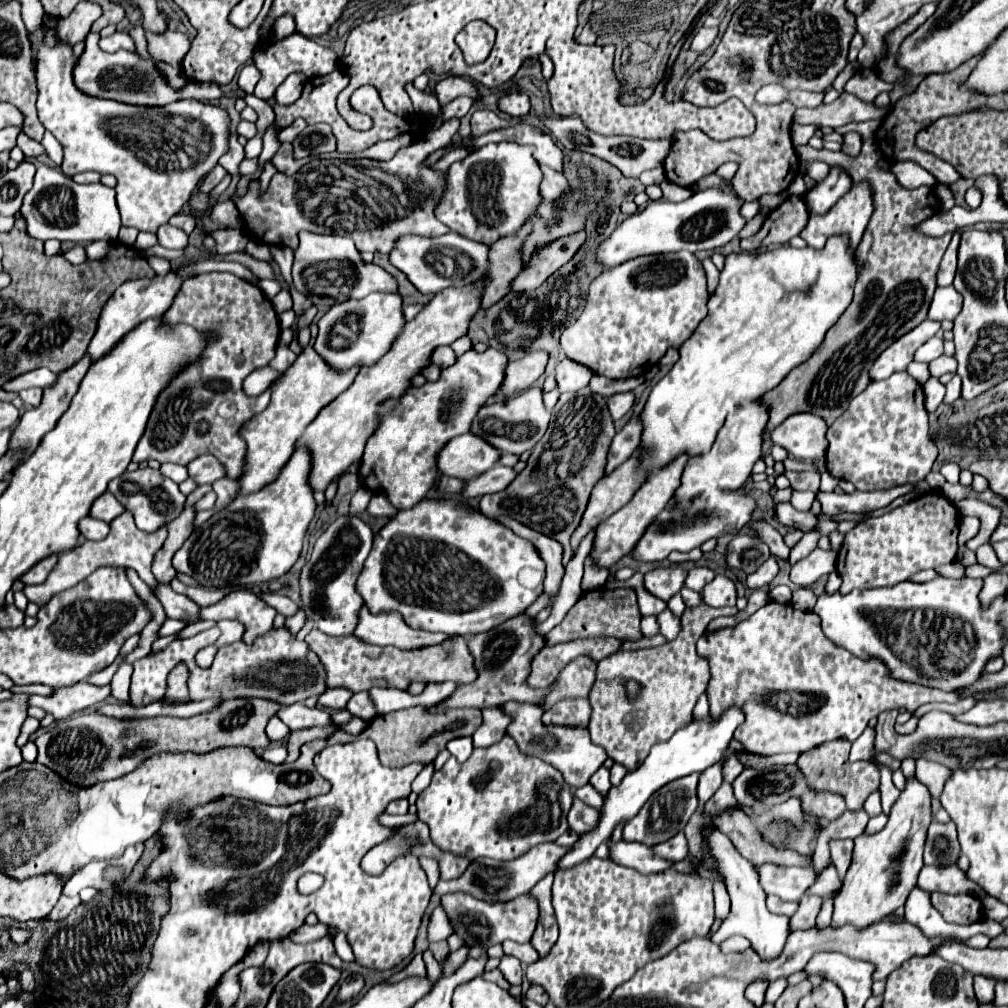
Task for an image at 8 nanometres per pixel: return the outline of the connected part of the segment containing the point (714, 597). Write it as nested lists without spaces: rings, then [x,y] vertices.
[[[718,574],[704,590],[702,590],[702,602],[712,606],[712,608],[720,608],[720,606],[734,606],[736,604],[736,586],[734,582],[724,576]]]

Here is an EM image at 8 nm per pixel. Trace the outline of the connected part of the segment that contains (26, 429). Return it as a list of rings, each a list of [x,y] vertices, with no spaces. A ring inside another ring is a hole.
[[[84,354],[78,364],[74,364],[72,368],[68,368],[68,372],[60,372],[60,374],[58,374],[58,380],[56,380],[56,384],[52,384],[52,388],[44,388],[40,406],[30,408],[30,410],[24,412],[24,416],[20,418],[18,426],[14,428],[12,440],[10,440],[10,446],[12,446],[12,448],[24,448],[24,454],[26,454],[24,458],[28,458],[28,456],[36,450],[36,446],[38,446],[40,440],[42,440],[42,436],[44,436],[46,432],[50,432],[50,430],[54,428],[54,424],[58,422],[58,418],[68,410],[70,400],[72,400],[72,396],[76,394],[78,384],[80,384],[80,380],[84,378],[84,374],[88,372],[90,364],[92,364],[92,358],[90,358],[88,354]]]

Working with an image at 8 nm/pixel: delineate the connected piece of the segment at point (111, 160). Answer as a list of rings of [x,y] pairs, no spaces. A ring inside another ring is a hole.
[[[48,30],[42,38],[42,46],[38,46],[36,52],[36,78],[38,78],[38,116],[40,122],[44,124],[44,128],[48,132],[54,134],[54,138],[58,142],[62,142],[64,146],[64,174],[66,176],[74,176],[78,172],[86,172],[86,170],[94,170],[98,174],[114,174],[118,184],[116,184],[116,202],[118,202],[118,210],[122,216],[122,226],[134,226],[140,232],[156,232],[158,226],[166,224],[174,214],[178,214],[182,210],[182,206],[190,200],[192,192],[196,190],[198,182],[216,166],[218,158],[228,150],[228,128],[220,128],[220,124],[214,124],[216,120],[212,120],[216,114],[212,114],[212,108],[206,108],[206,102],[198,102],[198,100],[180,100],[180,102],[194,102],[196,112],[188,114],[192,118],[192,124],[200,124],[200,132],[192,136],[202,136],[198,138],[198,152],[192,156],[184,156],[180,152],[180,148],[176,148],[176,144],[172,144],[172,148],[162,150],[162,146],[156,144],[156,140],[152,140],[154,148],[146,150],[146,138],[144,136],[134,136],[134,128],[136,128],[136,116],[142,114],[146,116],[164,116],[164,108],[146,108],[146,106],[130,106],[130,104],[122,104],[122,102],[114,102],[114,100],[104,100],[104,98],[96,98],[96,96],[86,96],[84,92],[80,92],[72,80],[72,70],[78,62],[78,58],[72,54],[72,46],[60,42],[60,38],[56,36],[56,30]],[[108,124],[116,124],[118,132],[116,134],[108,134]]]

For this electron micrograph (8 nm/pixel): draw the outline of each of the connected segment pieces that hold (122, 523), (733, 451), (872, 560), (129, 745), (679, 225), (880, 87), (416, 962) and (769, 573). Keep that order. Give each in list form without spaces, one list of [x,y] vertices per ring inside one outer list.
[[[124,512],[116,520],[110,522],[110,532],[108,532],[108,536],[104,540],[100,540],[100,542],[86,540],[82,544],[76,544],[76,548],[58,554],[56,568],[52,568],[52,572],[48,574],[48,580],[44,584],[38,584],[38,586],[24,586],[24,594],[28,596],[30,602],[34,602],[40,608],[44,608],[44,604],[48,604],[48,600],[52,600],[52,596],[56,596],[56,594],[72,588],[74,584],[86,580],[96,568],[106,566],[106,564],[116,564],[116,566],[132,568],[132,570],[138,572],[138,576],[148,586],[156,586],[156,578],[152,576],[150,566],[152,566],[152,560],[154,560],[156,552],[162,548],[164,540],[166,540],[166,526],[160,528],[158,532],[146,534],[146,532],[142,532],[142,530],[136,528],[132,514]]]
[[[756,400],[752,404],[740,404],[732,416],[724,422],[724,428],[720,428],[712,448],[704,456],[690,458],[686,464],[686,470],[682,474],[682,484],[676,490],[674,498],[684,506],[698,494],[710,494],[714,490],[740,490],[746,482],[746,478],[752,472],[752,466],[762,456],[762,434],[768,424],[768,406],[764,406],[762,400]]]
[[[940,492],[924,494],[890,512],[870,516],[844,534],[844,548],[838,552],[838,574],[842,578],[840,594],[854,588],[882,588],[904,582],[912,574],[956,558],[958,510]]]
[[[232,698],[224,700],[218,708],[202,712],[192,718],[108,718],[104,714],[80,714],[50,726],[36,738],[38,762],[54,770],[66,782],[88,788],[98,782],[120,778],[144,760],[160,752],[194,752],[208,754],[216,748],[250,746],[266,748],[266,724],[276,716],[280,704],[260,698]]]
[[[726,182],[726,186],[698,190],[688,200],[678,204],[668,200],[648,202],[646,208],[628,216],[610,234],[610,238],[600,244],[598,260],[604,266],[616,266],[630,258],[638,258],[646,254],[662,254],[662,252],[678,252],[678,250],[688,250],[688,252],[718,250],[726,246],[744,228],[746,220],[742,218],[740,208],[742,208],[742,200],[738,198],[730,182]]]
[[[860,68],[844,86],[846,92],[858,96],[864,102],[874,102],[878,94],[892,92],[892,84],[878,78],[878,74],[872,68]]]
[[[416,954],[412,958],[412,962],[402,972],[398,972],[398,974],[394,974],[390,978],[390,982],[400,982],[400,980],[404,980],[408,976],[424,976],[424,974],[426,974],[426,966],[424,966],[424,960],[422,960],[422,954]]]
[[[768,558],[756,572],[746,576],[746,586],[752,590],[768,586],[776,574],[778,574],[778,562],[776,562],[776,558]]]

